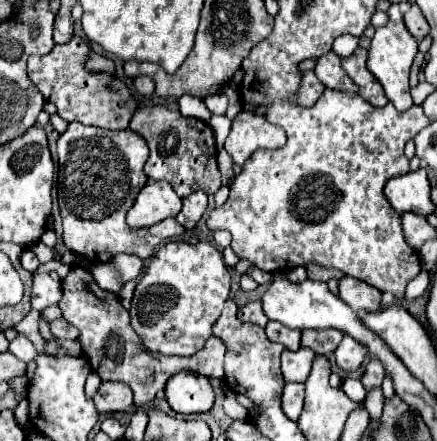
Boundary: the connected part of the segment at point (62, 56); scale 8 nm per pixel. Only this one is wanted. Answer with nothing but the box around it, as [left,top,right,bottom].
[28,36,138,130]

